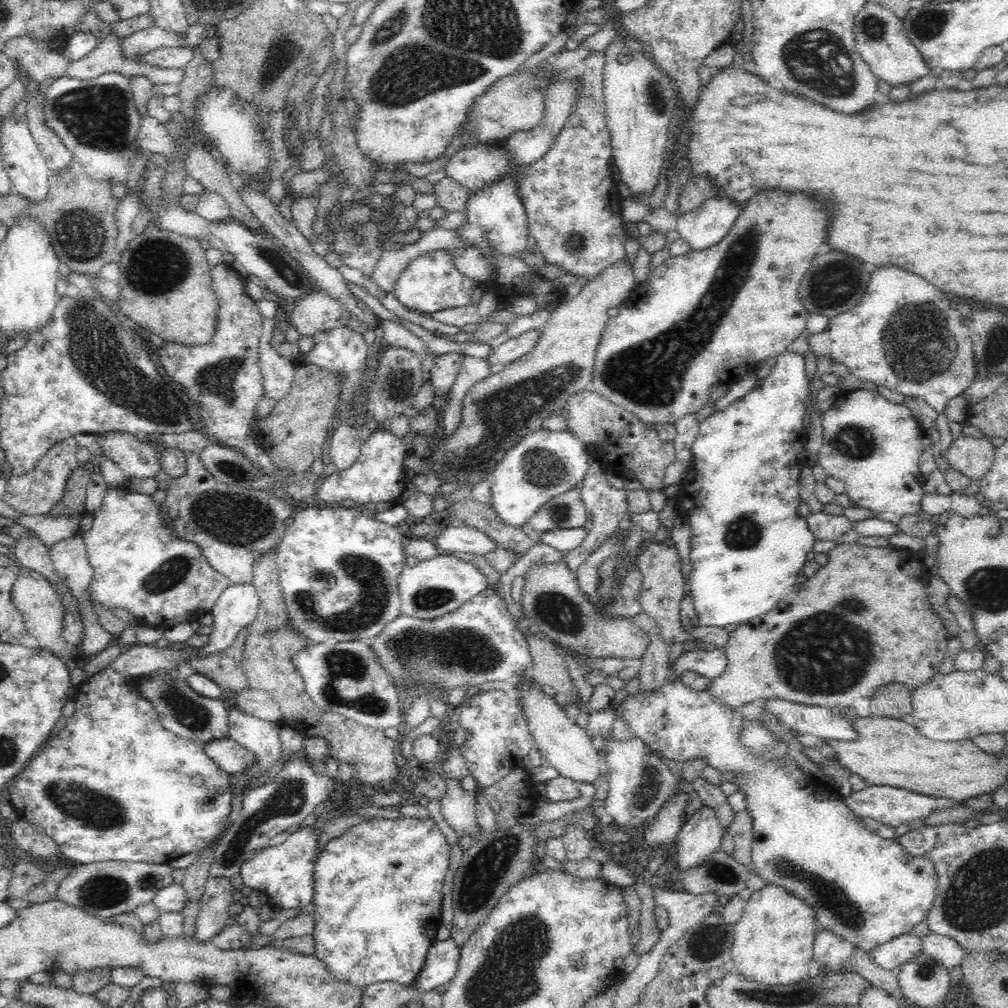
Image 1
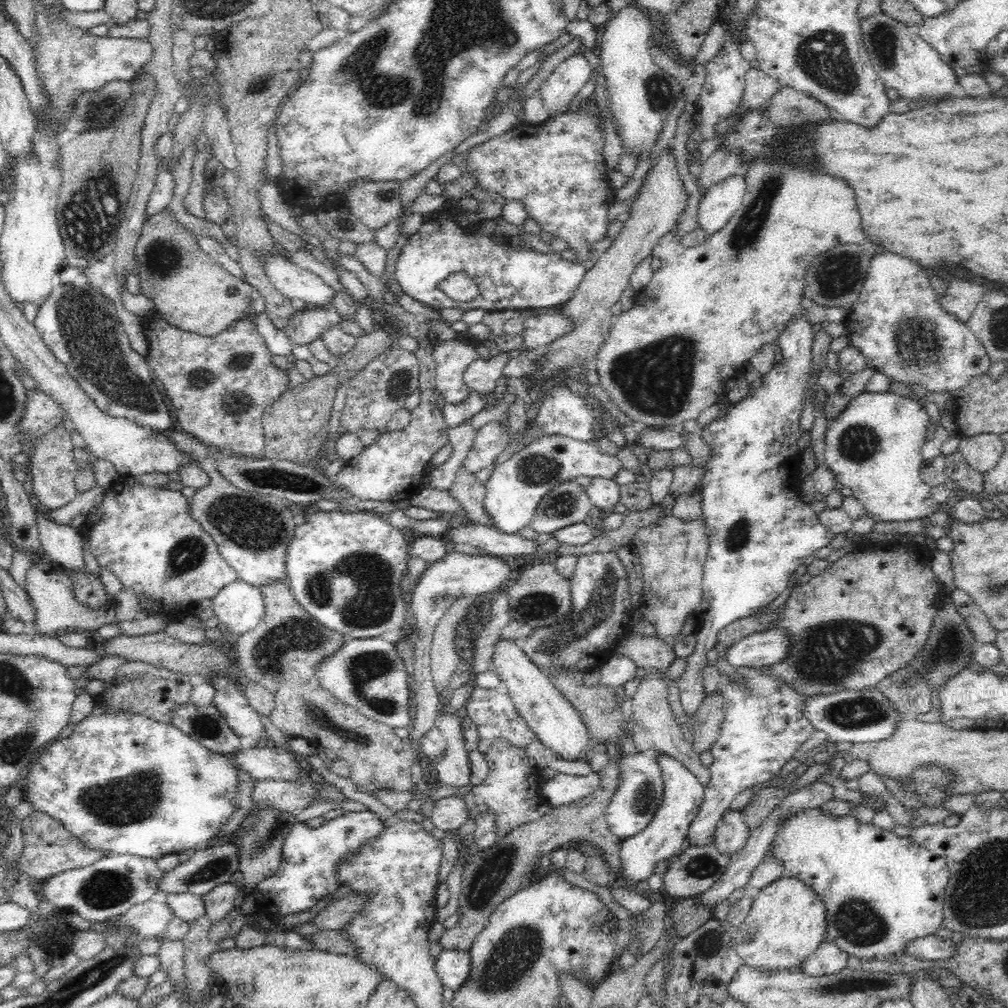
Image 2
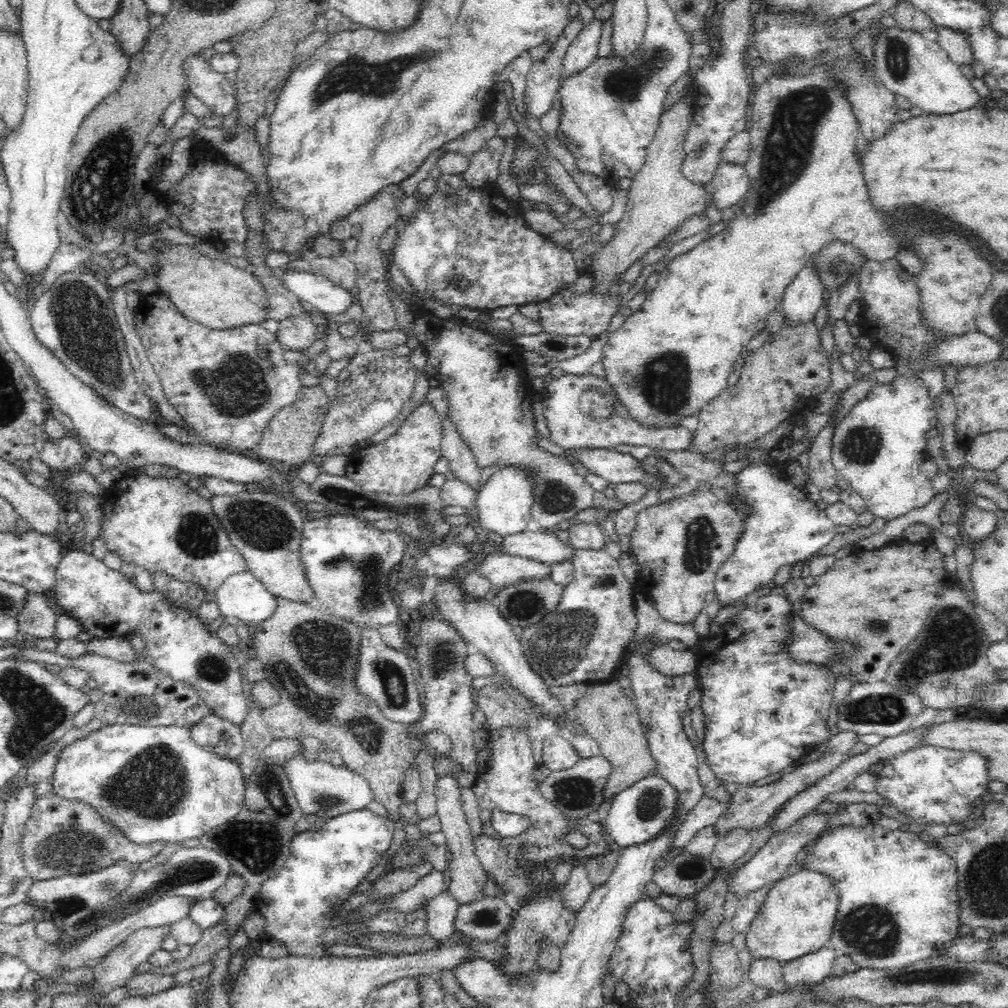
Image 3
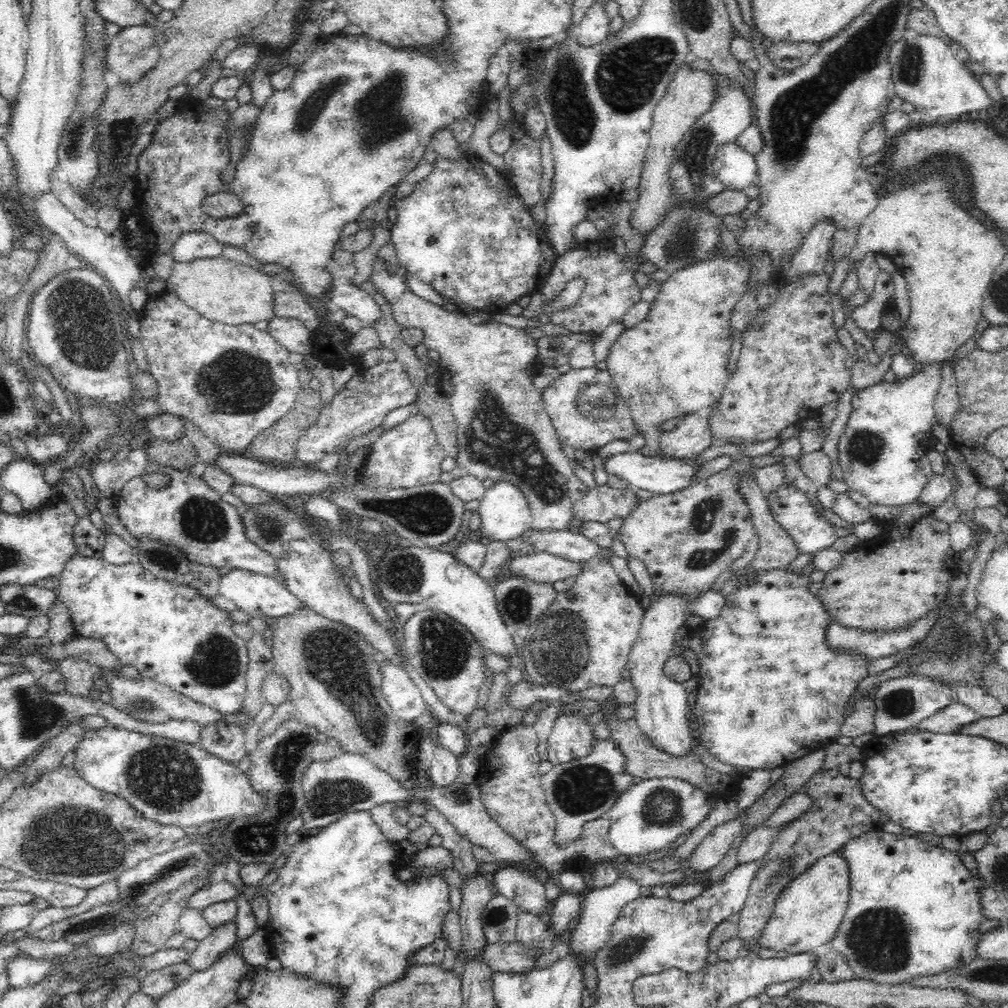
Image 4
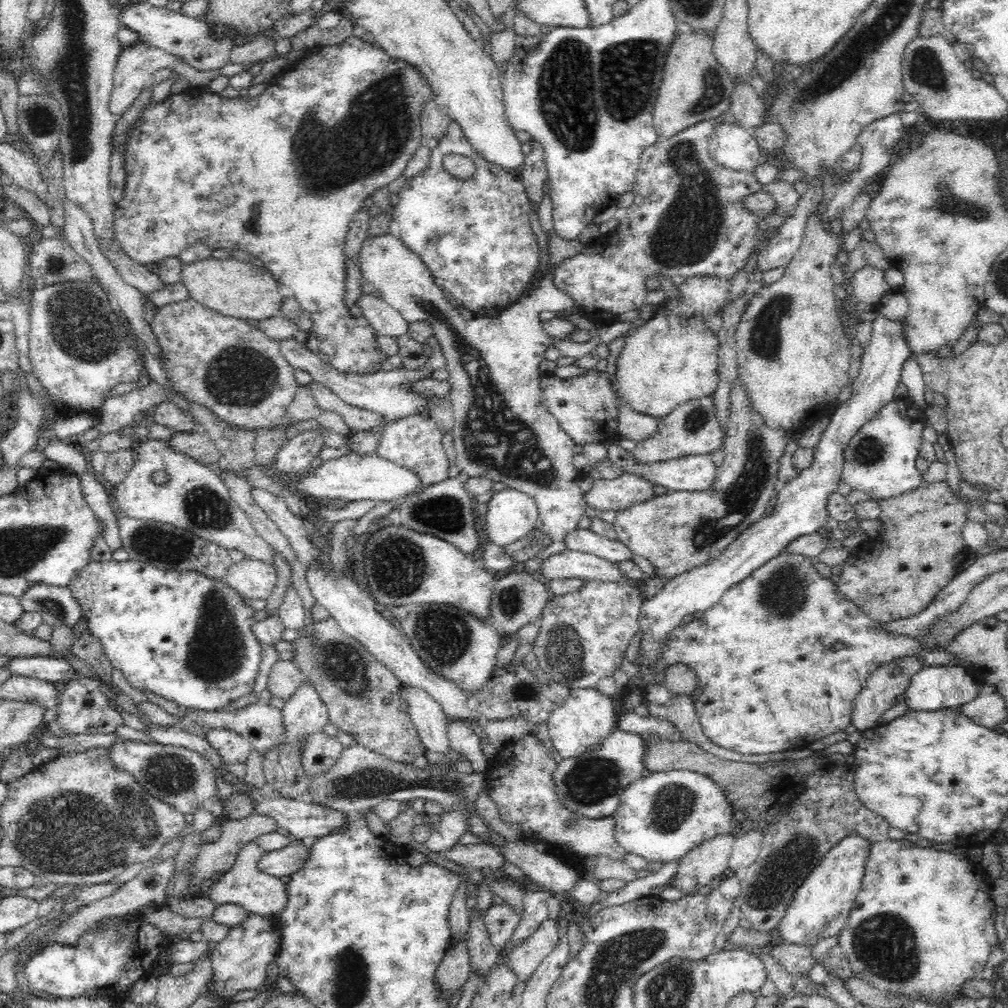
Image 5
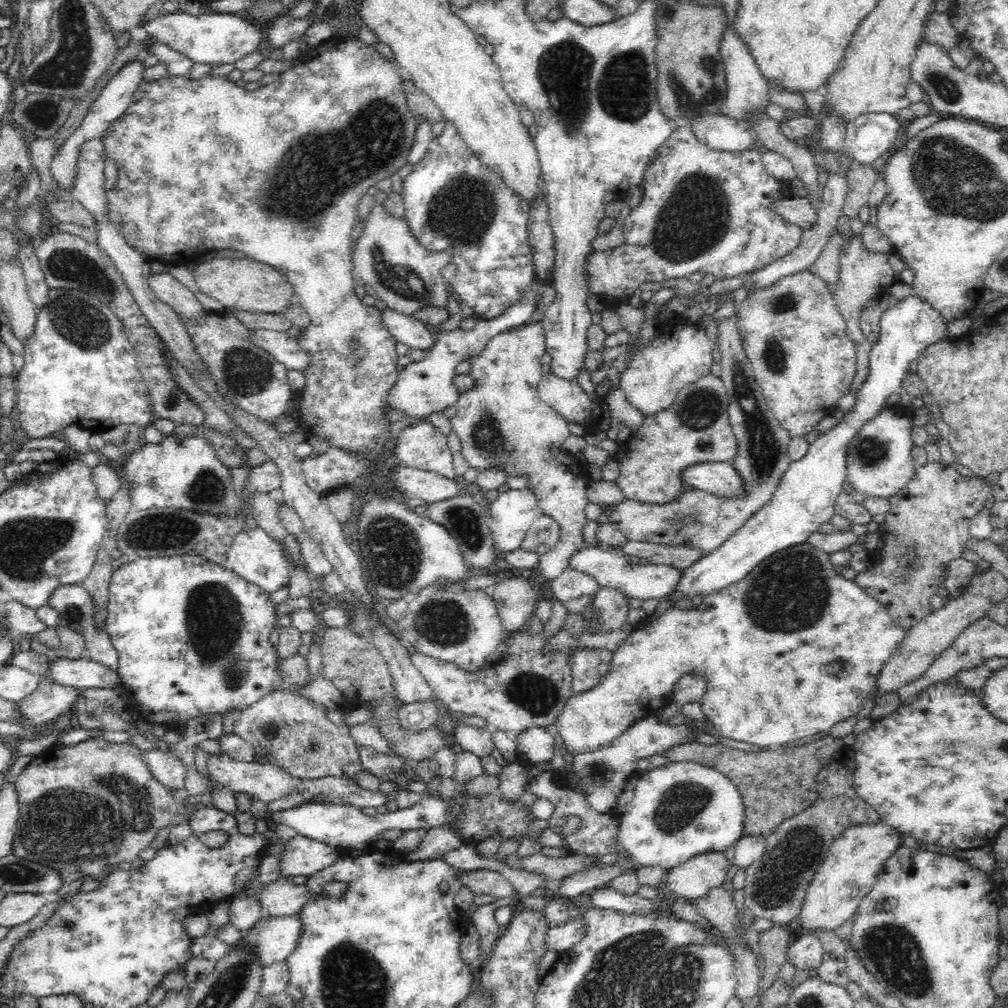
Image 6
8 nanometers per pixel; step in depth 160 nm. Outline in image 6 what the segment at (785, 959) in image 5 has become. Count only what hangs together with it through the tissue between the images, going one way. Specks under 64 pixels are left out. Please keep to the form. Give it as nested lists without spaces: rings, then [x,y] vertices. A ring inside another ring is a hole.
[[[815,933],[800,936],[787,948],[787,962],[791,962],[796,970],[818,968],[824,958],[822,942]]]

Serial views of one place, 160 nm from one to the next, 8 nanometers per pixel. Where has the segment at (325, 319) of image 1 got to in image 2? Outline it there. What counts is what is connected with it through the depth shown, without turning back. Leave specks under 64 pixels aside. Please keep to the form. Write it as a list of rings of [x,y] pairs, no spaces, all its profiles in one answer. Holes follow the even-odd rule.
[[[308,305],[294,313],[283,330],[295,345],[309,345],[313,340],[320,339],[325,330],[339,326],[342,319],[342,315],[331,306]]]

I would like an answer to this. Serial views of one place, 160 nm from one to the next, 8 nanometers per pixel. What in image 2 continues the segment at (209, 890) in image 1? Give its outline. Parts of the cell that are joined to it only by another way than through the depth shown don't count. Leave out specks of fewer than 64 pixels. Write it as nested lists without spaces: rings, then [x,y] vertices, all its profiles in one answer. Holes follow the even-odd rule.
[[[226,882],[201,896],[205,906],[205,920],[210,923],[222,920],[224,916],[235,908],[234,900],[236,900],[238,892],[239,889],[236,885]]]

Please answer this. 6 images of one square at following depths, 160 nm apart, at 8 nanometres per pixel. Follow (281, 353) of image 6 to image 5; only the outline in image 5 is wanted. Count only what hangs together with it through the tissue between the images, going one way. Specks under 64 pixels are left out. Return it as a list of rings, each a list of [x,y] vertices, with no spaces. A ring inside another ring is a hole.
[[[295,339],[282,340],[278,341],[278,343],[280,343],[280,349],[282,349],[282,355],[286,357],[286,360],[288,360],[288,363],[290,363],[290,366],[292,366],[294,370],[306,371],[314,380],[334,391],[334,394],[338,395],[340,400],[344,400],[344,402],[352,406],[364,408],[364,410],[372,410],[372,412],[381,414],[389,422],[397,421],[400,420],[400,418],[410,415],[429,416],[425,407],[427,403],[430,402],[431,397],[416,394],[411,390],[411,384],[414,382],[418,383],[420,380],[426,380],[426,378],[432,378],[432,373],[439,370],[439,368],[445,368],[445,364],[447,363],[441,346],[437,344],[432,349],[432,355],[428,357],[428,362],[424,364],[424,368],[420,368],[418,371],[401,367],[394,368],[390,370],[390,372],[376,370],[376,372],[368,372],[368,374],[344,374],[328,366],[321,358],[318,358],[305,343],[297,342]]]

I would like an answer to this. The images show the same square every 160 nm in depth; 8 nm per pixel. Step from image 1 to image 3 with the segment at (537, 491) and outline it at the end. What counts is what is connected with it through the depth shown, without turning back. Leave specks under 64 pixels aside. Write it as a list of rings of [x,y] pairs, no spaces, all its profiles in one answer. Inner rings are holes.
[[[568,449],[564,459],[574,466],[582,466],[587,472],[604,477],[613,485],[638,481],[650,489],[662,490],[666,487],[666,477],[656,466],[650,472],[643,471],[640,461],[628,453],[620,453],[614,449]],[[505,466],[496,471],[479,490],[477,496],[477,516],[479,526],[485,531],[496,532],[505,537],[520,534],[532,528],[531,510],[534,504],[534,479],[524,467]]]

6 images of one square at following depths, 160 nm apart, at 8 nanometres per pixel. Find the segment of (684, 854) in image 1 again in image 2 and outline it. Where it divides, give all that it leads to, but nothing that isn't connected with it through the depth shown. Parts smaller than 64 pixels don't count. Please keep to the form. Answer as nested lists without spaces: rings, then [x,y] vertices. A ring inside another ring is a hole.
[[[738,668],[744,674],[747,683],[736,683],[734,679],[721,675],[716,691],[724,697],[724,710],[721,734],[711,746],[713,763],[710,769],[710,784],[705,787],[702,804],[699,811],[690,823],[687,837],[687,845],[704,846],[713,842],[717,822],[728,810],[728,806],[737,794],[742,790],[770,780],[778,774],[780,769],[791,760],[794,752],[798,752],[801,744],[804,744],[816,730],[810,721],[806,720],[803,706],[804,701],[810,697],[792,690],[789,684],[778,682],[777,678],[771,678],[763,674],[761,668]]]

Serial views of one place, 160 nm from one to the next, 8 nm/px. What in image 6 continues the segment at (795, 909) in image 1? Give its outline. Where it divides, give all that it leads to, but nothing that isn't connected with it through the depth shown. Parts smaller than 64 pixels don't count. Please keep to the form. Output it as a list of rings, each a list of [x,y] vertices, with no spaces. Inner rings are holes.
[[[882,820],[874,824],[858,824],[850,826],[842,831],[842,834],[833,840],[824,861],[816,869],[806,894],[802,901],[802,906],[798,917],[798,928],[802,930],[834,930],[842,926],[845,922],[853,918],[853,914],[859,907],[861,900],[871,891],[876,882],[878,873],[882,871],[882,864],[886,862],[890,855],[900,846],[901,833],[895,828],[888,826]]]

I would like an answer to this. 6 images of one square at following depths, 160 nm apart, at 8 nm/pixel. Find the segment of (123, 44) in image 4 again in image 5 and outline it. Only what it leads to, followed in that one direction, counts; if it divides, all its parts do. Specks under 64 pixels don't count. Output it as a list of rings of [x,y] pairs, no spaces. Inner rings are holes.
[[[142,39],[141,43],[136,43],[132,47],[124,47],[121,50],[116,68],[114,69],[114,88],[111,94],[109,110],[116,121],[132,106],[139,97],[138,95],[140,92],[142,92],[142,89],[150,85],[152,82],[152,74],[154,74],[156,70],[162,70],[162,68],[170,68],[176,71],[187,80],[193,88],[205,87],[214,80],[214,78],[220,75],[220,68],[216,70],[196,70],[185,60],[171,55],[162,49],[156,48],[148,43],[148,41]]]

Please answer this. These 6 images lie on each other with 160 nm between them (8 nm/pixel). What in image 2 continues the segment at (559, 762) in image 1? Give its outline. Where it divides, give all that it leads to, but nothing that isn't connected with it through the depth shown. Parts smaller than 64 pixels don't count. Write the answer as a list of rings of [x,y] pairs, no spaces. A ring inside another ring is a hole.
[[[511,637],[498,638],[492,660],[493,670],[505,682],[516,710],[536,738],[564,760],[584,760],[586,748],[591,743],[587,727],[572,703],[553,685],[548,674],[531,662],[521,643]]]

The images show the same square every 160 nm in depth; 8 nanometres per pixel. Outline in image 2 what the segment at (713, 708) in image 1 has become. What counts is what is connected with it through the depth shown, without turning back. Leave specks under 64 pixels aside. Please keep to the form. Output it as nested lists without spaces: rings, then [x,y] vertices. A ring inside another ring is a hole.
[[[812,807],[786,817],[769,850],[780,859],[784,876],[812,885],[821,896],[826,909],[826,940],[862,961],[903,954],[910,941],[934,935],[942,928],[945,890],[950,878],[947,862],[931,850],[914,844],[909,837],[880,829],[872,822],[864,823],[851,814],[839,817],[822,813],[820,807]]]

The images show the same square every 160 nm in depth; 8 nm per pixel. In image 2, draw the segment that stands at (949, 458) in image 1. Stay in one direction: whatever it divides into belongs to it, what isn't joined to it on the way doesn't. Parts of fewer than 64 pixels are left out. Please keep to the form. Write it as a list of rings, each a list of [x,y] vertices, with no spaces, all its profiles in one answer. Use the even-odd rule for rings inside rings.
[[[977,434],[962,436],[957,451],[974,470],[985,473],[996,466],[1002,456],[1004,445],[1000,435]]]

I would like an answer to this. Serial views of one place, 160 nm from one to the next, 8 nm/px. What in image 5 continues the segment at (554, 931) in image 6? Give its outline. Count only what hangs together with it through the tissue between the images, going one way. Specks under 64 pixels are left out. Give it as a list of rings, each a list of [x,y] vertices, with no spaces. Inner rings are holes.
[[[546,919],[528,938],[511,948],[503,963],[516,975],[520,983],[530,980],[540,963],[551,953],[559,941],[557,921]]]

